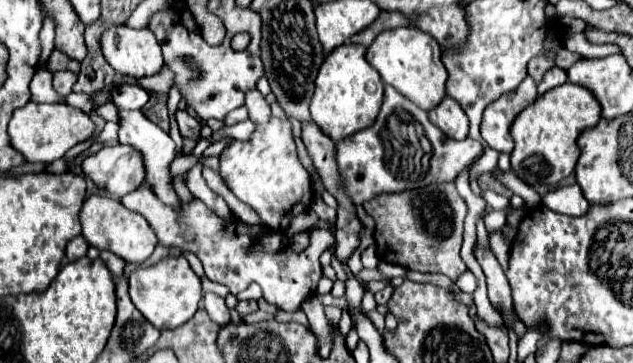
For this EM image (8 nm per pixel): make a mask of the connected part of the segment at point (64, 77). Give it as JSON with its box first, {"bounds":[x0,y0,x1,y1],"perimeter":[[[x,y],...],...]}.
{"bounds":[54,70,78,96],"perimeter":[[[62,70],[62,72],[54,72],[54,90],[62,96],[68,96],[72,92],[72,86],[76,84],[78,74],[70,72],[70,70]]]}

